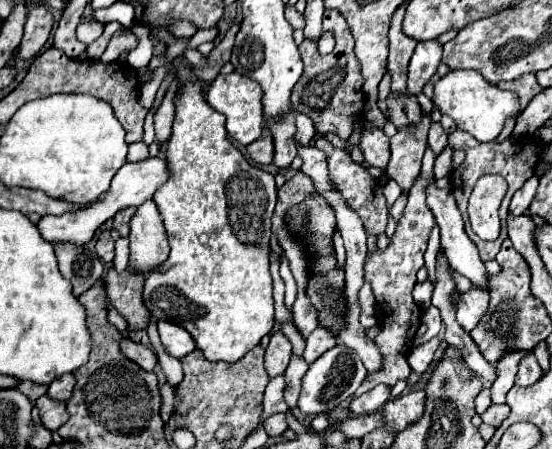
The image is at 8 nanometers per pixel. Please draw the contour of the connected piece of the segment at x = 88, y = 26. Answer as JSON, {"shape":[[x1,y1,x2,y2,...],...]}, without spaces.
{"shape":[[82,21,82,23,76,27,76,37,78,37,82,43,90,45,92,41,96,41,96,39,102,35,102,31,104,31,104,25,102,25,100,21]]}

